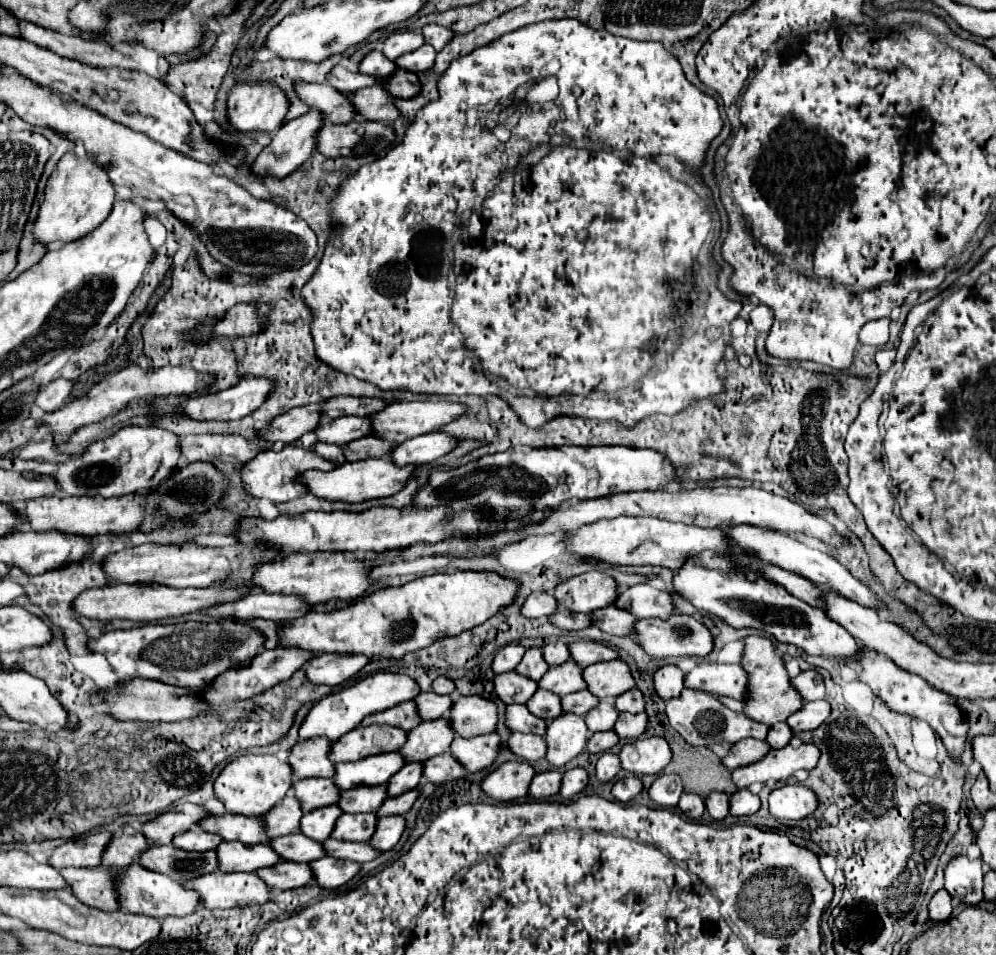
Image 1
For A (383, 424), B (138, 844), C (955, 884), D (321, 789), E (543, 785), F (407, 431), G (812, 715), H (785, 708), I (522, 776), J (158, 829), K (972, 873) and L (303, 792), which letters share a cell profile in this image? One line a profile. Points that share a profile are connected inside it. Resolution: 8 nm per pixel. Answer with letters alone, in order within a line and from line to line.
A F
B
C K
D L
E
G
H
I
J

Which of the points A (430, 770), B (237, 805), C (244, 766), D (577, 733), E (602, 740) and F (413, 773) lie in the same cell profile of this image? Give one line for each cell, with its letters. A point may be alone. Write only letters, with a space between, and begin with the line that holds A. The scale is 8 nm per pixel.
A
B C
D
E
F

